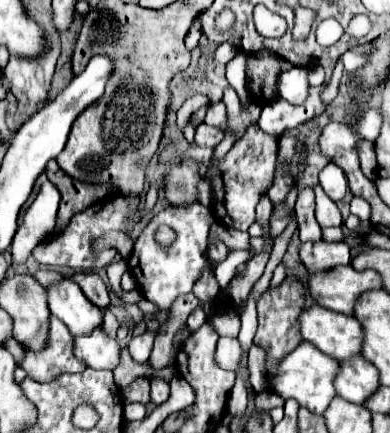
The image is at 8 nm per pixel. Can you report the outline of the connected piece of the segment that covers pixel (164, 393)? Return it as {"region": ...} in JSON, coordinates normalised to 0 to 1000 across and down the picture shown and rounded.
{"region":[[[390,873],[390,905],[385,905],[385,919],[395,933],[415,933],[421,924],[431,924],[436,915],[436,887],[415,873]]]}

